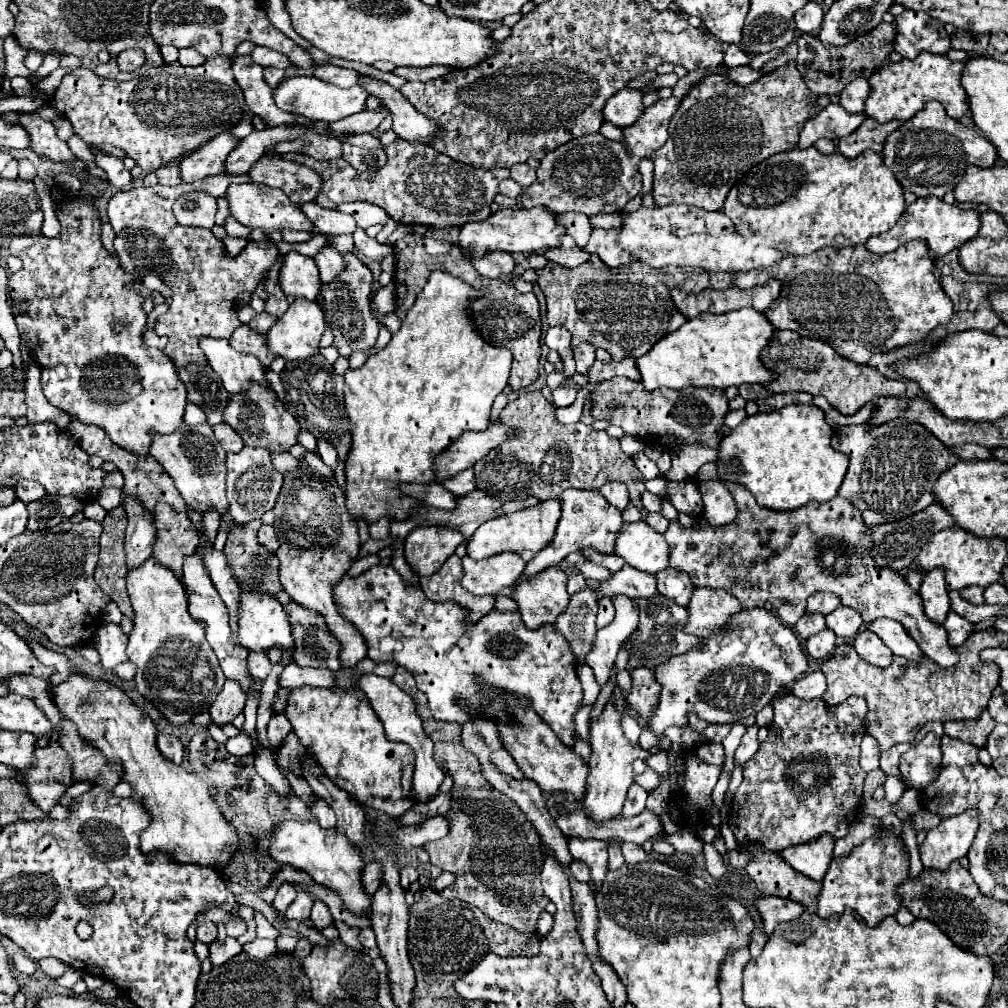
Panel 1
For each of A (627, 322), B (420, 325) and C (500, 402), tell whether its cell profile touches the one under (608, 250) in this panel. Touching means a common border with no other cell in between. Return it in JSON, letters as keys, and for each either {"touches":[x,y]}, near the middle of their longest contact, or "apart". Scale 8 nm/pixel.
{"A":{"touches":[606,263]},"B":"apart","C":"apart"}

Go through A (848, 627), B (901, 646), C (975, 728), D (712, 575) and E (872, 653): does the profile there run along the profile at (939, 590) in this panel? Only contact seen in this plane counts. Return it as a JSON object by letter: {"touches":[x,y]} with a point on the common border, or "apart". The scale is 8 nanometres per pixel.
{"A":"apart","B":"apart","C":"apart","D":{"touches":[924,611]},"E":"apart"}

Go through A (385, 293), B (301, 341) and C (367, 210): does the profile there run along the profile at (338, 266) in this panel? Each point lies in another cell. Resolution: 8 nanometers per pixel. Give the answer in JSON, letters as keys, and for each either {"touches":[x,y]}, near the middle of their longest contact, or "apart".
{"A":"apart","B":"apart","C":"apart"}

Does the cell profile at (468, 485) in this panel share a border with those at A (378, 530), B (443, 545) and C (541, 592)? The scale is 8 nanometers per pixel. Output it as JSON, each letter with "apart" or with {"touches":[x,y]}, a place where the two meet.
{"A":"apart","B":"apart","C":"apart"}

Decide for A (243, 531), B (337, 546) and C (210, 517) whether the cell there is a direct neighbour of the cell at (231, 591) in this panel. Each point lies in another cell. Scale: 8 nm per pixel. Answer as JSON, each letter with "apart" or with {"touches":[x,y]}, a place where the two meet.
{"A":{"touches":[231,570]},"B":"apart","C":{"touches":[205,540]}}

